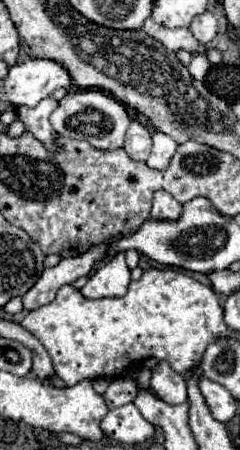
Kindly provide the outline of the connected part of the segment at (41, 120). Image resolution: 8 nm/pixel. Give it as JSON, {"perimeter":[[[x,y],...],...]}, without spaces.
{"perimeter":[[[42,99],[36,107],[16,107],[16,115],[24,123],[26,131],[32,133],[50,153],[58,153],[58,145],[54,143],[54,137],[58,133],[48,121],[50,113],[56,107],[58,107],[56,99]]]}

